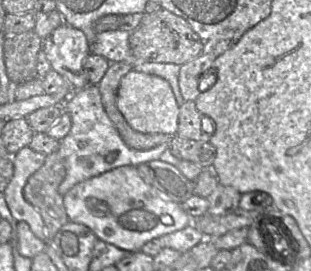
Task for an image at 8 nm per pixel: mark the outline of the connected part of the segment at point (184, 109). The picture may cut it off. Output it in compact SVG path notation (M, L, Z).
M184 101L179 108L176 135L195 141L209 142L214 131L215 122L197 110L195 101Z

